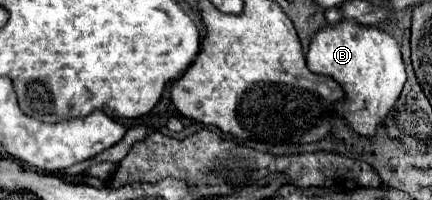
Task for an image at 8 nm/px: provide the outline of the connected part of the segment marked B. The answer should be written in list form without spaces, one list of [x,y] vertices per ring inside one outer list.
[[[347,20],[323,28],[313,36],[307,52],[307,68],[341,84],[345,92],[345,102],[337,104],[335,110],[357,134],[367,138],[375,136],[377,128],[397,102],[407,80],[397,40],[379,28]]]

